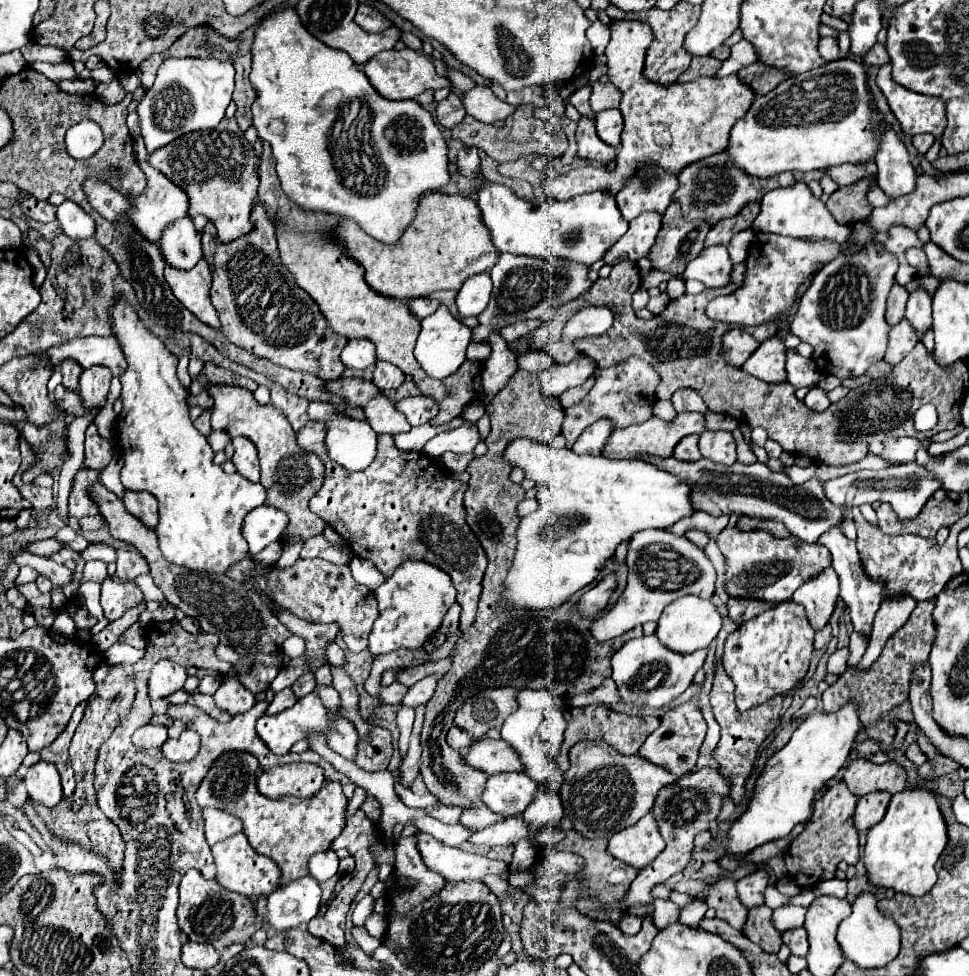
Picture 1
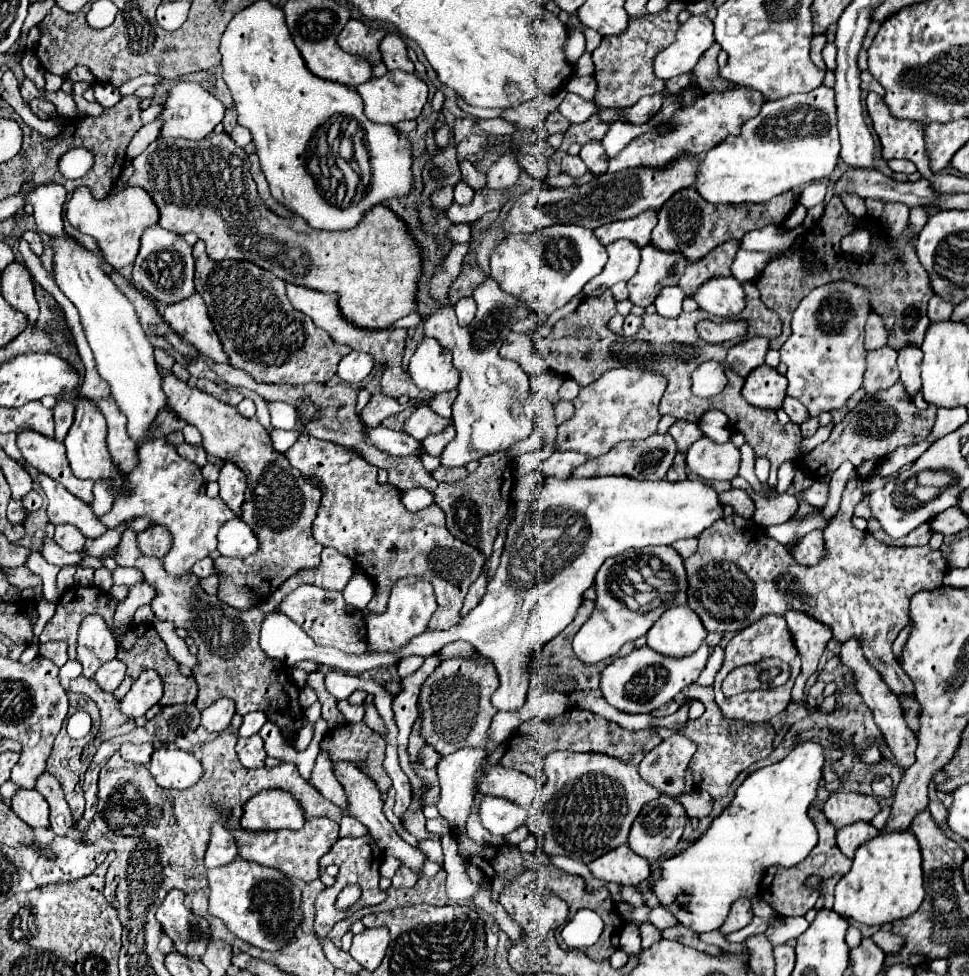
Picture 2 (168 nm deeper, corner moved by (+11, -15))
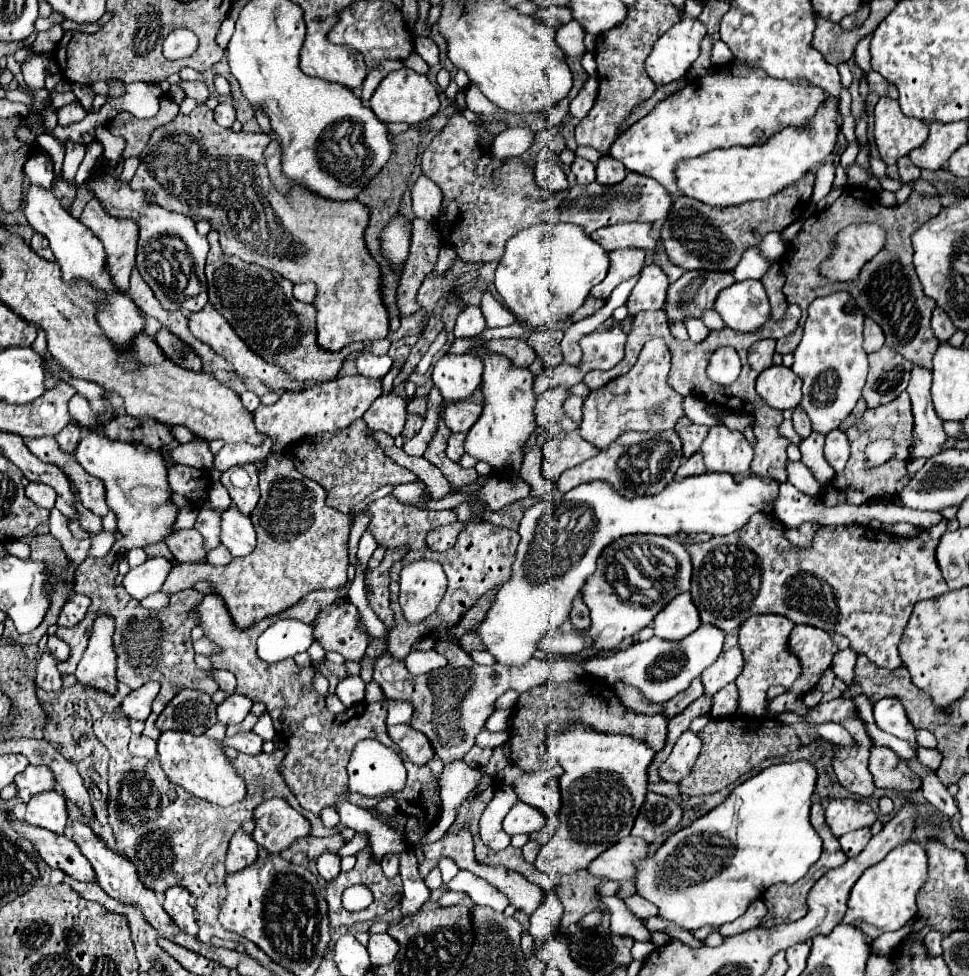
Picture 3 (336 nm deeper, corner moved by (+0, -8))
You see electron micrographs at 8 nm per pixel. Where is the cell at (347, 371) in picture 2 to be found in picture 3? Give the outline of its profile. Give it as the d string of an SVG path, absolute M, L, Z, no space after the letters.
M362 351L356 359L356 367L358 373L364 377L374 377L374 379L382 379L390 367L392 367L392 359L388 355L374 355L370 351Z

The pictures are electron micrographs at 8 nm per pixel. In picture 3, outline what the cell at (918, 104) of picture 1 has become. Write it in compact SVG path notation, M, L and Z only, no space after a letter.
M880 97L874 109L874 137L880 157L886 165L894 165L902 155L920 147L928 137L928 123L920 119L908 119L896 99Z

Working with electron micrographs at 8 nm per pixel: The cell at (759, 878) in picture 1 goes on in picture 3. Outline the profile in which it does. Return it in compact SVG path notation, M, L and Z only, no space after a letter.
M756 899L752 901L752 905L746 909L744 915L740 915L736 921L728 923L728 925L722 925L718 931L724 935L724 937L732 937L732 935L738 935L738 933L744 933L748 929L754 929L760 925L760 921L764 919L766 915L766 905L762 899Z

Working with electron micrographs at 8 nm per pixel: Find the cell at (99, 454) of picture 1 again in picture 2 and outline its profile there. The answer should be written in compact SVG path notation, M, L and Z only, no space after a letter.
M19 432L17 444L27 464L63 484L79 500L87 504L93 502L93 484L89 484L89 480L77 480L73 476L69 462L65 460L63 444L57 444L53 438L45 438L37 432Z

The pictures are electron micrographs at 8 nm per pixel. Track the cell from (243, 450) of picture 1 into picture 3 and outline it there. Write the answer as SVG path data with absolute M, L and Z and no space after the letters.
M254 463L236 465L224 471L220 481L228 489L232 503L240 509L240 513L250 515L258 503L258 467Z

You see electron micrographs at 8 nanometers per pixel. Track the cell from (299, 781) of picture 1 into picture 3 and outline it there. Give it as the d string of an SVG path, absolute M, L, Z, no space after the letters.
M282 797L268 799L254 809L256 829L254 841L268 849L268 853L280 853L296 839L310 833L310 821L292 809Z

